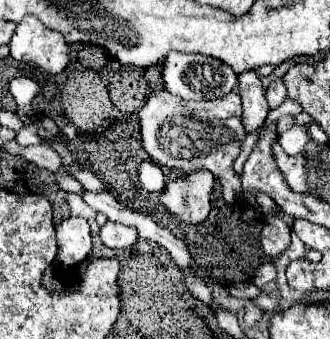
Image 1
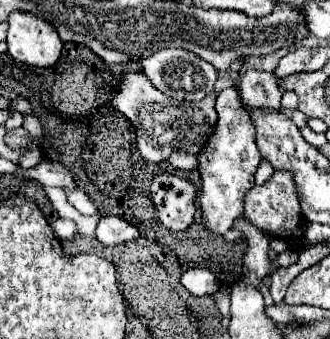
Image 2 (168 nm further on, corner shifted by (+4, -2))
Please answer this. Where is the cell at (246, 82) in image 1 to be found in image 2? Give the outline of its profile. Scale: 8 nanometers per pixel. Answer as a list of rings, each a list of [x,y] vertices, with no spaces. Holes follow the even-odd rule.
[[[230,86],[222,90],[216,98],[216,112],[218,112],[218,124],[214,134],[210,136],[208,144],[198,156],[200,160],[200,208],[204,226],[214,234],[226,234],[234,222],[236,216],[242,214],[244,196],[254,186],[254,174],[256,166],[260,164],[262,156],[256,148],[254,140],[254,120],[250,120],[250,110],[242,102],[242,94],[236,86]]]

